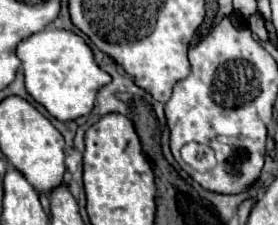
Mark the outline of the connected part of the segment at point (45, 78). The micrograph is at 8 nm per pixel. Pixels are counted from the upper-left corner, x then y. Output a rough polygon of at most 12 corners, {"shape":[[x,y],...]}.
{"shape":[[72,31],[18,45],[26,91],[58,121],[88,115],[112,77]]}

